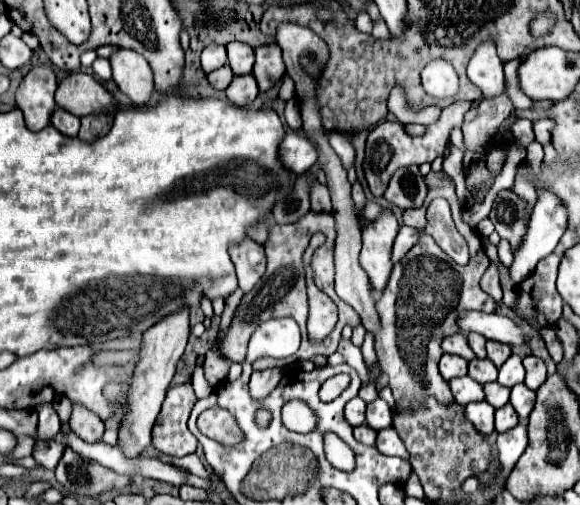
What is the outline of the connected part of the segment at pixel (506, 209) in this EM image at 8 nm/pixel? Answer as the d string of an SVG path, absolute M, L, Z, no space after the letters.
M499 191L489 219L493 221L495 231L501 235L501 239L507 239L511 243L511 251L523 243L529 223L527 203L515 191Z

